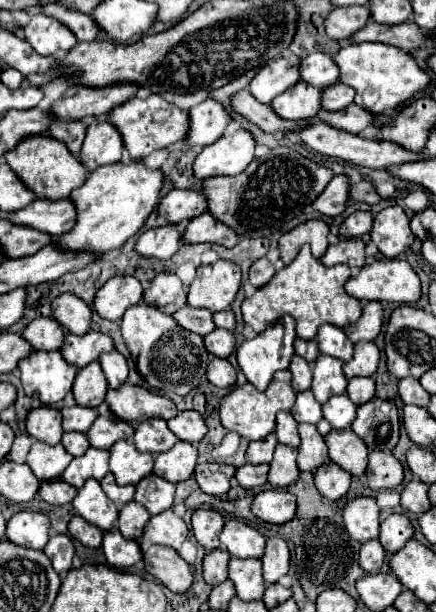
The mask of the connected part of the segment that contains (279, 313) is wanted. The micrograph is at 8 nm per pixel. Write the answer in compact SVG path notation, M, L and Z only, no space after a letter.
M309 245L301 247L297 259L283 267L263 289L257 289L253 297L247 297L241 305L243 319L257 333L265 331L279 317L291 315L297 321L297 331L301 339L315 339L319 325L331 323L337 327L347 327L361 317L361 301L353 299L345 293L343 285L351 277L351 269L347 265L327 267L319 259L311 255Z

